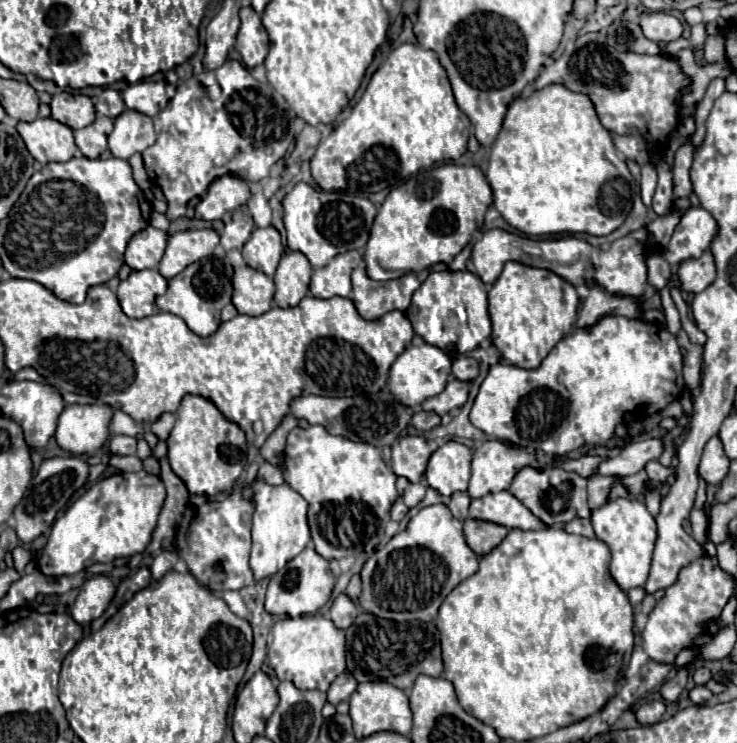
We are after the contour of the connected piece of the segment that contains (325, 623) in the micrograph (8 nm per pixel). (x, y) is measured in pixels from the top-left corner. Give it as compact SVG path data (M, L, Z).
M304 615L298 619L282 619L272 627L272 641L268 645L268 663L276 671L280 681L292 681L298 689L320 689L326 691L330 683L346 671L346 639L344 631L334 627L334 623L322 615Z

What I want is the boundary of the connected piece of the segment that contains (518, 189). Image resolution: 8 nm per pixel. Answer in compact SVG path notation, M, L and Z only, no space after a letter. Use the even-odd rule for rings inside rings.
M550 85L530 97L516 97L508 103L502 129L490 149L486 179L492 187L494 207L514 229L534 237L550 233L588 233L610 235L618 229L632 209L634 179L626 161L618 155L610 133L602 127L594 105L582 93Z

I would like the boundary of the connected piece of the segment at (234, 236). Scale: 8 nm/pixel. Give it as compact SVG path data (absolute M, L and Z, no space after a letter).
M246 205L238 207L232 211L232 215L226 219L226 225L224 225L224 231L220 235L220 245L226 249L226 251L232 251L232 249L242 249L246 239L250 239L254 231L254 221L252 221L252 215L248 211Z

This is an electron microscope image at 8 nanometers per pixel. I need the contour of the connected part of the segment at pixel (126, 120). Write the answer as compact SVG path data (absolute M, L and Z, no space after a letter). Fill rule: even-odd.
M130 109L114 119L114 131L108 135L108 147L118 159L130 159L134 153L142 153L154 141L156 133L152 117Z

